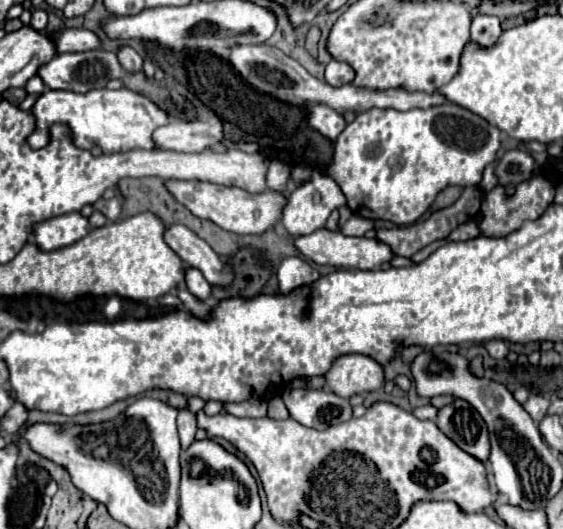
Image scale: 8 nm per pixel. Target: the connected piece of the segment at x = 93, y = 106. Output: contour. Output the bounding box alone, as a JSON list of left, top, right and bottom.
[29,87,171,153]

